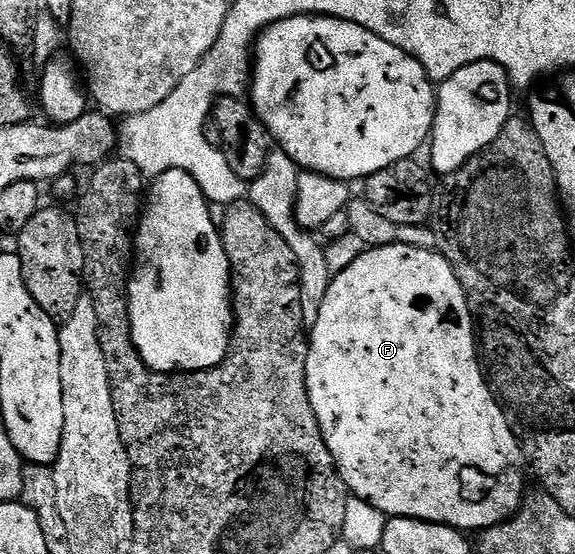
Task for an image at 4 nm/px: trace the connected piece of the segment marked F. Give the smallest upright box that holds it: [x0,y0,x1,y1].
[307,242,527,532]

